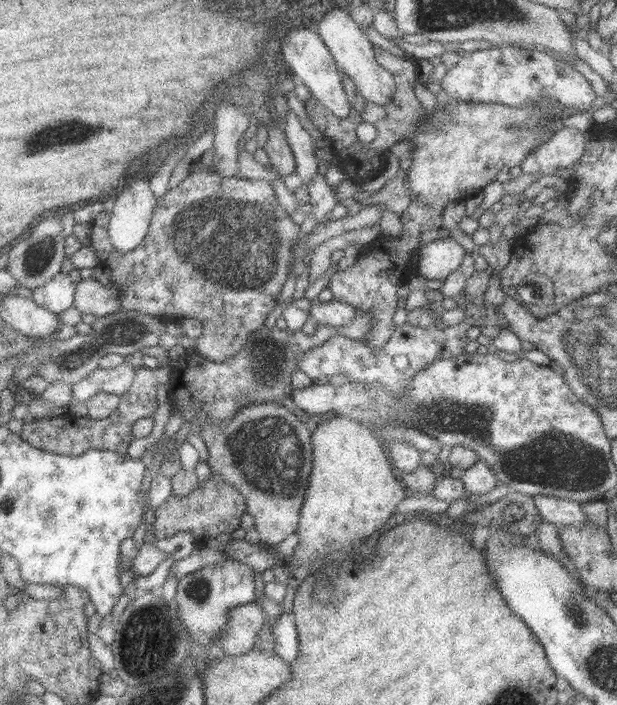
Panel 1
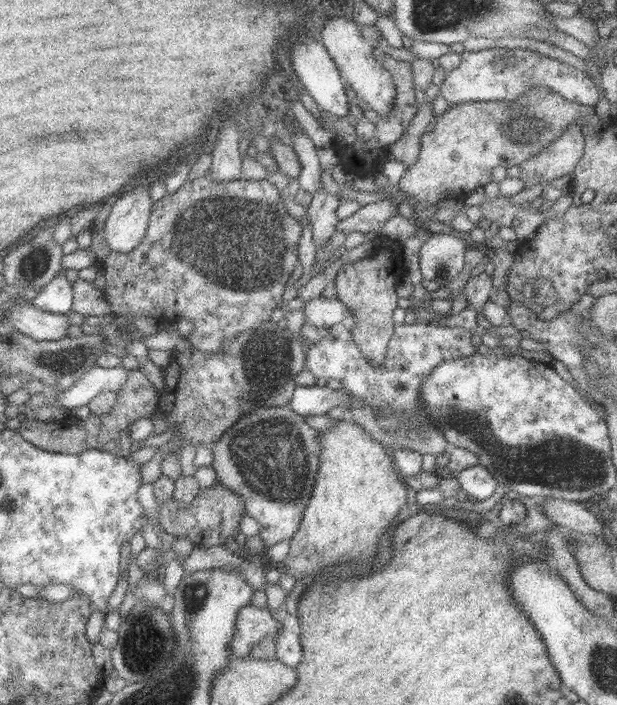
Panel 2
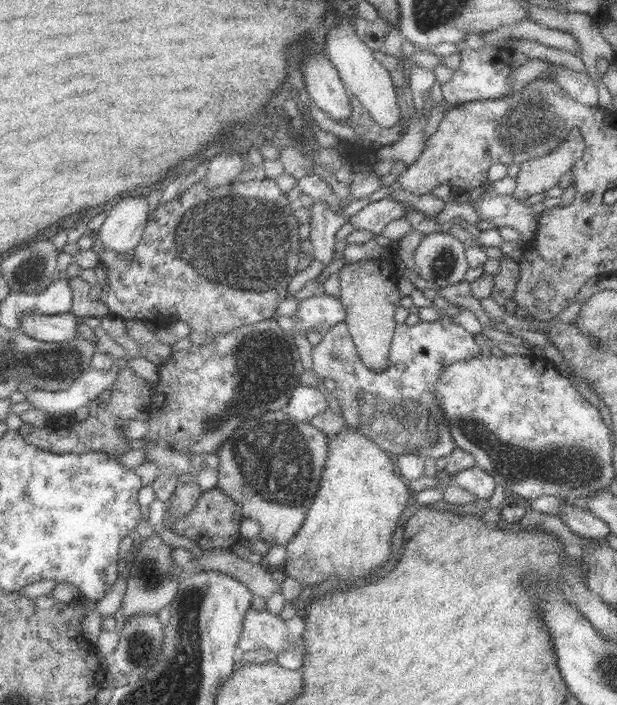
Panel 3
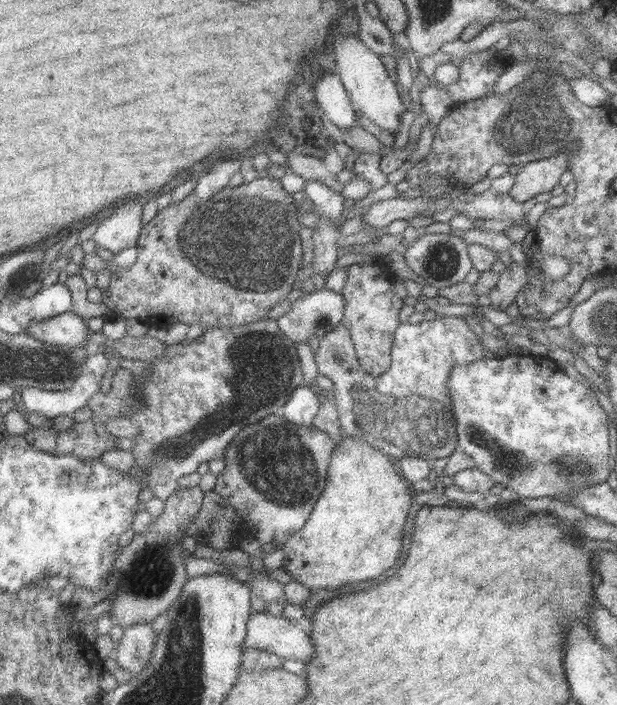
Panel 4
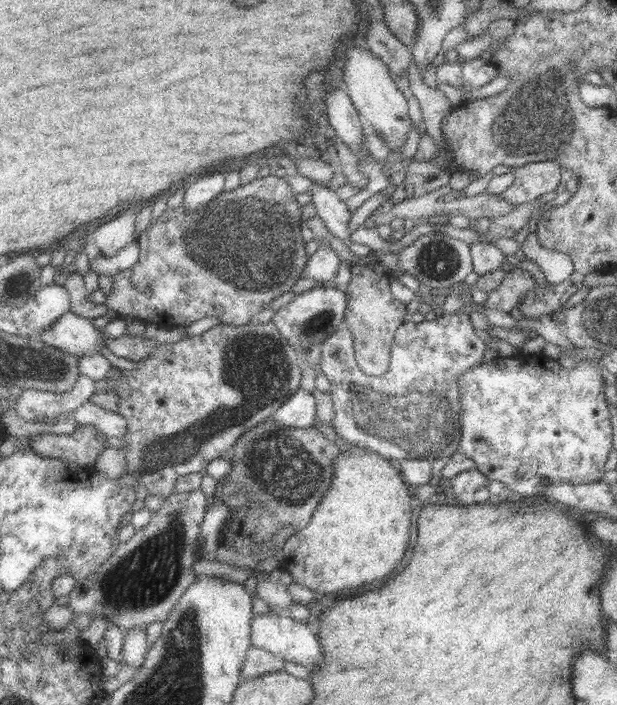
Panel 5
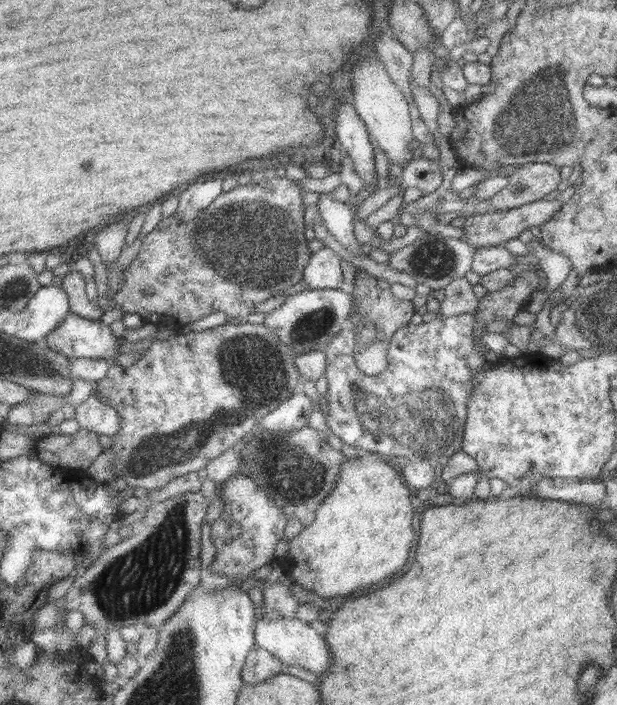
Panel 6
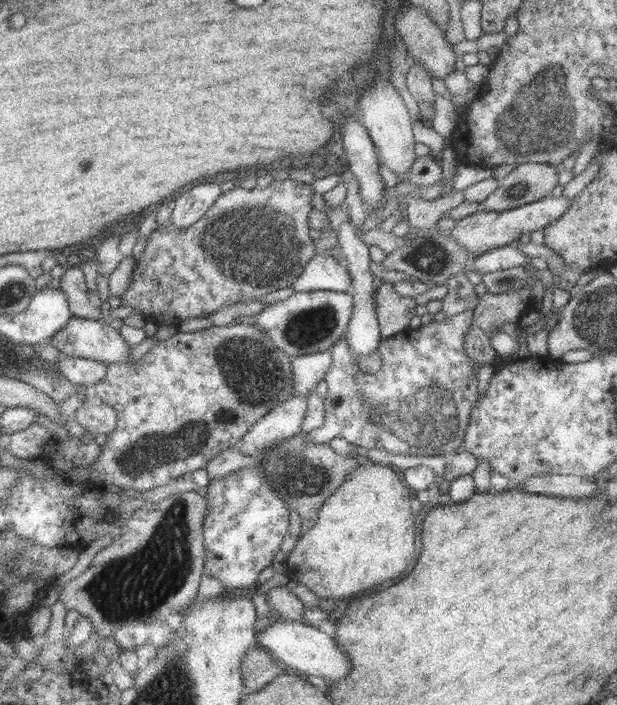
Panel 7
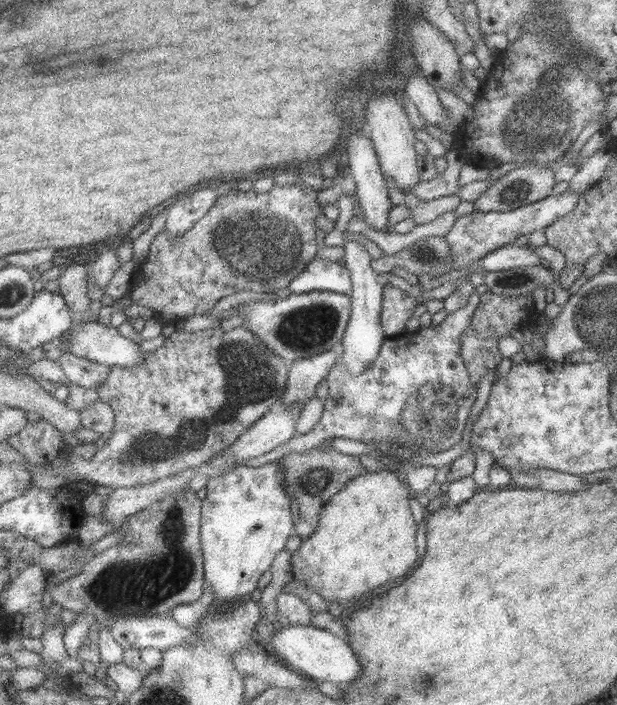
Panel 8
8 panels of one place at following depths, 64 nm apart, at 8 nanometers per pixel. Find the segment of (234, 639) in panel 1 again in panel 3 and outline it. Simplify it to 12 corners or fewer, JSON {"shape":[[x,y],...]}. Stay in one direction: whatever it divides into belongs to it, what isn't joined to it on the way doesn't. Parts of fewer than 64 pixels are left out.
{"shape":[[249,610],[240,651],[278,654],[304,644],[281,615]]}

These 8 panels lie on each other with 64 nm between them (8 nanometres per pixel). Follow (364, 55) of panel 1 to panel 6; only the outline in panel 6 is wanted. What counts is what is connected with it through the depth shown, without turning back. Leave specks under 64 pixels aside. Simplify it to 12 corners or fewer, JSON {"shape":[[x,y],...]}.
{"shape":[[375,55],[354,67],[354,105],[390,164],[416,158],[409,102]]}

